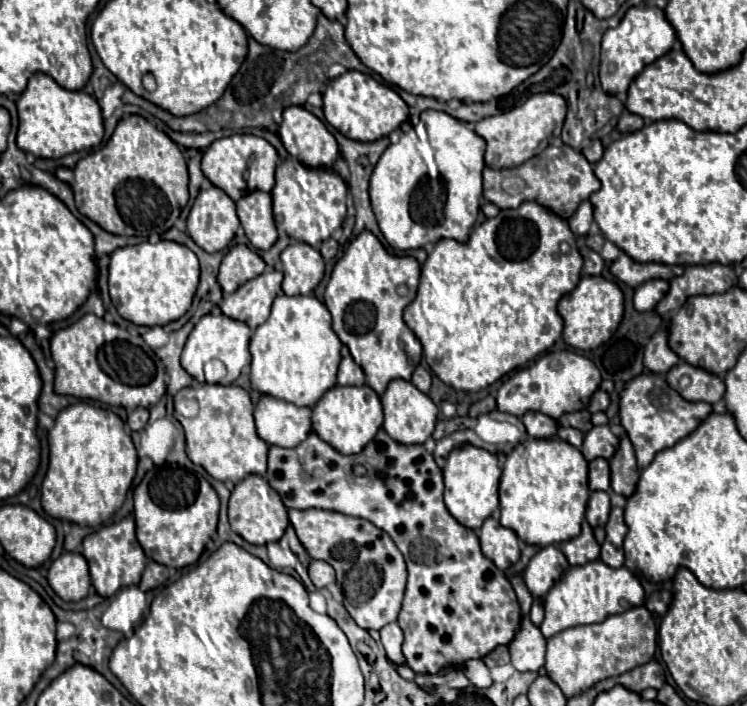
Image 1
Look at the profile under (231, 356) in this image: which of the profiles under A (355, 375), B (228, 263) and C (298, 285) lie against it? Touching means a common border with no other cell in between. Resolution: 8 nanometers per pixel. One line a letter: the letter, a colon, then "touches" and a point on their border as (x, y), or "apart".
A: apart
B: apart
C: apart

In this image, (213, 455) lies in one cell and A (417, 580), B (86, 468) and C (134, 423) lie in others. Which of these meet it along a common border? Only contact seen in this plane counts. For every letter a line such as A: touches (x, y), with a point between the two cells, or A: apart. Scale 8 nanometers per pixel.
A: touches (266, 461)
B: apart
C: apart

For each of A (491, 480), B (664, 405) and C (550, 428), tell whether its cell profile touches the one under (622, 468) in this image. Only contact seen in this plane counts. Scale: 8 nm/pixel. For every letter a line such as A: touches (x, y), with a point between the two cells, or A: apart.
A: apart
B: touches (633, 449)
C: apart

